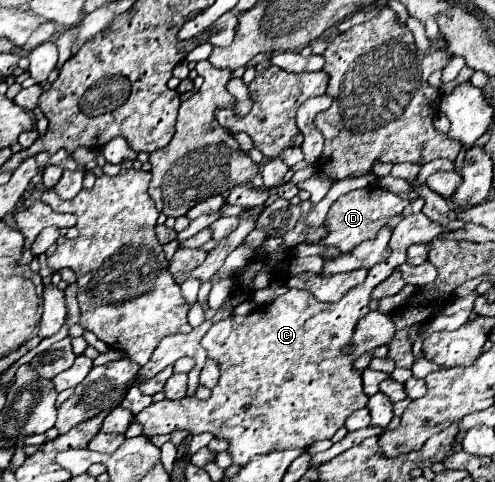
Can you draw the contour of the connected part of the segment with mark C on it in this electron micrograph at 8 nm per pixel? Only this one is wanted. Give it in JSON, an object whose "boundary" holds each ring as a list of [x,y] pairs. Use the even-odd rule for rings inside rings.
{"boundary":[[[422,212],[412,214],[412,216],[406,216],[406,218],[394,228],[394,232],[392,232],[392,238],[390,238],[392,254],[390,254],[390,258],[384,260],[384,262],[380,262],[380,264],[374,264],[374,266],[368,270],[366,280],[364,280],[362,284],[358,284],[356,288],[350,288],[350,290],[342,296],[340,302],[334,302],[334,304],[330,304],[330,302],[320,302],[320,300],[316,300],[314,294],[308,292],[308,290],[290,288],[286,294],[278,296],[278,298],[276,298],[274,302],[270,302],[270,304],[260,306],[258,310],[254,310],[254,312],[248,314],[248,316],[234,316],[234,314],[232,314],[230,318],[226,318],[226,320],[222,320],[222,322],[216,322],[216,324],[206,332],[206,336],[202,338],[202,346],[206,348],[208,358],[216,360],[218,366],[220,366],[220,382],[216,384],[216,388],[212,388],[210,398],[208,398],[208,400],[198,400],[196,396],[186,396],[186,398],[182,398],[182,400],[162,400],[162,402],[158,402],[158,404],[148,406],[148,408],[142,410],[140,414],[136,414],[136,420],[144,426],[144,432],[142,432],[142,434],[144,434],[144,436],[156,436],[156,434],[170,434],[170,432],[174,432],[174,430],[186,430],[186,432],[190,432],[190,434],[210,432],[214,438],[220,438],[220,440],[226,440],[226,442],[228,442],[228,450],[226,450],[226,452],[232,456],[232,464],[236,464],[236,466],[246,466],[256,454],[266,454],[266,452],[270,452],[270,450],[280,450],[280,448],[308,448],[310,444],[314,444],[314,442],[318,442],[318,440],[332,438],[334,432],[344,426],[344,420],[346,420],[354,410],[364,408],[366,402],[368,402],[368,396],[366,396],[364,390],[362,390],[362,372],[354,368],[354,354],[352,354],[352,352],[346,352],[344,346],[348,346],[348,344],[352,342],[352,336],[354,336],[354,330],[356,330],[358,320],[370,312],[368,304],[370,304],[370,300],[372,300],[372,298],[370,298],[372,290],[374,290],[380,282],[384,282],[400,264],[406,262],[406,250],[408,250],[408,246],[412,246],[412,244],[428,244],[428,242],[430,242],[432,238],[436,238],[438,234],[442,234],[442,226],[436,224],[436,222],[432,222],[432,220],[428,220]]]}

